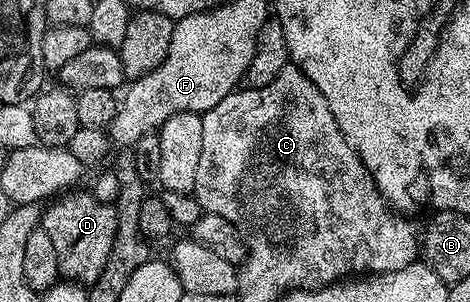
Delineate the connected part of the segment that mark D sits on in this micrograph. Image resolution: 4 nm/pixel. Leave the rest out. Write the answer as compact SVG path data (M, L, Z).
M67 191L42 209L40 228L52 238L56 250L58 272L67 282L92 286L104 271L112 243L116 237L117 211L110 203L102 203L90 191Z

